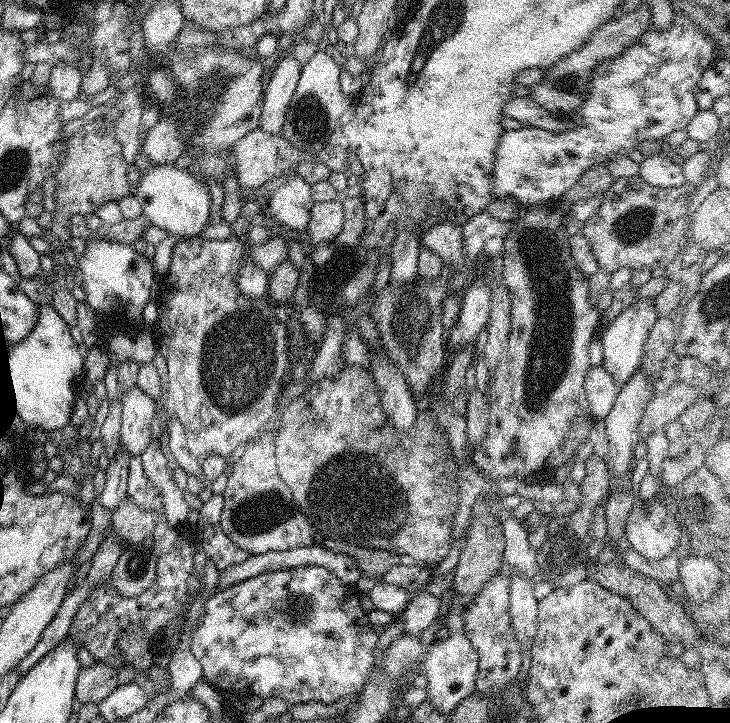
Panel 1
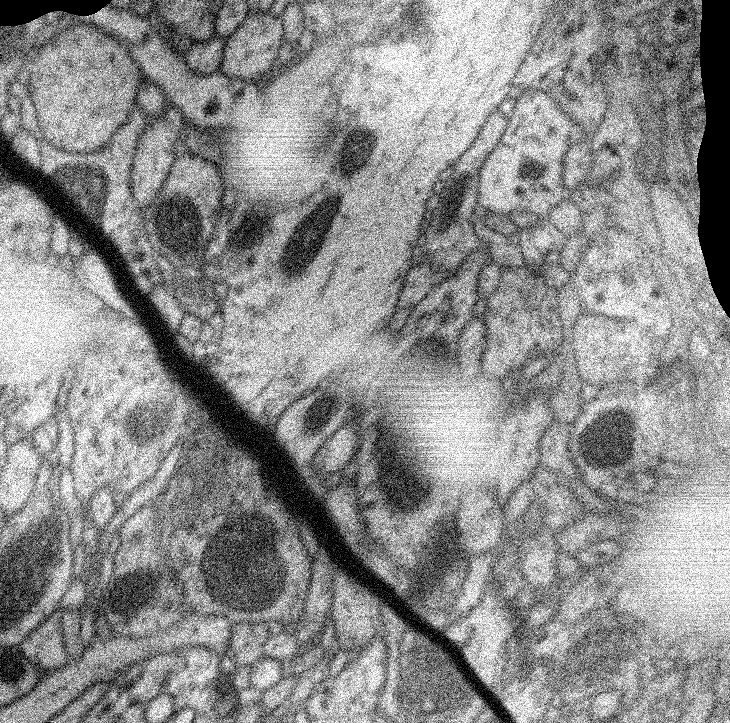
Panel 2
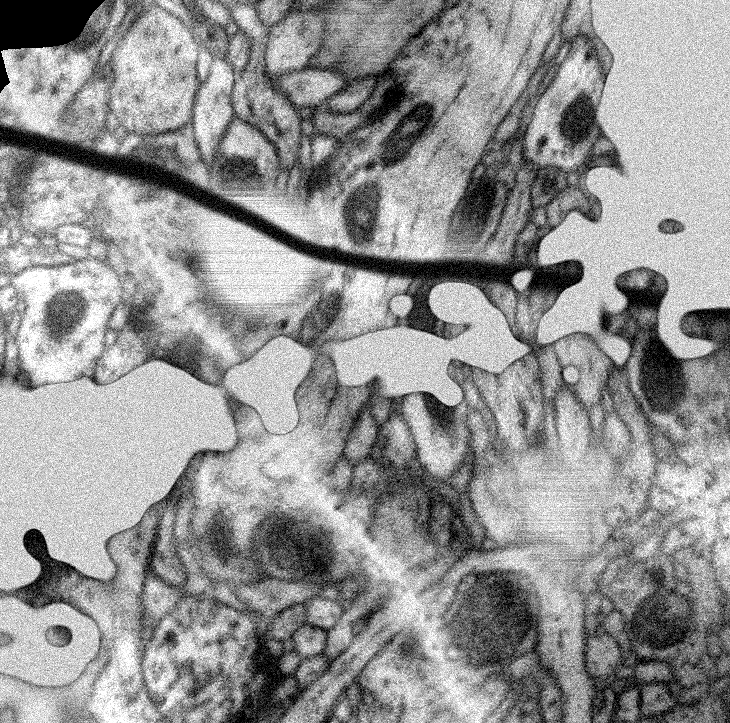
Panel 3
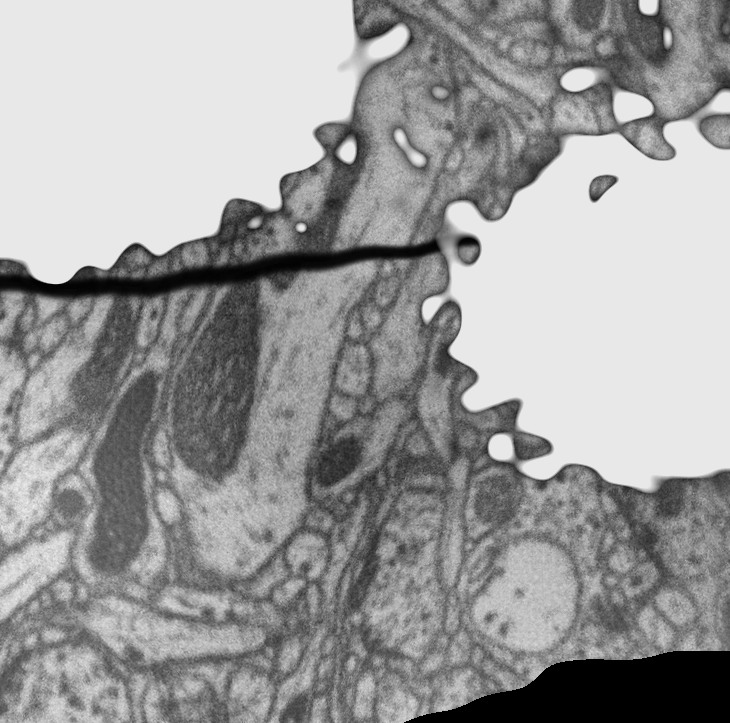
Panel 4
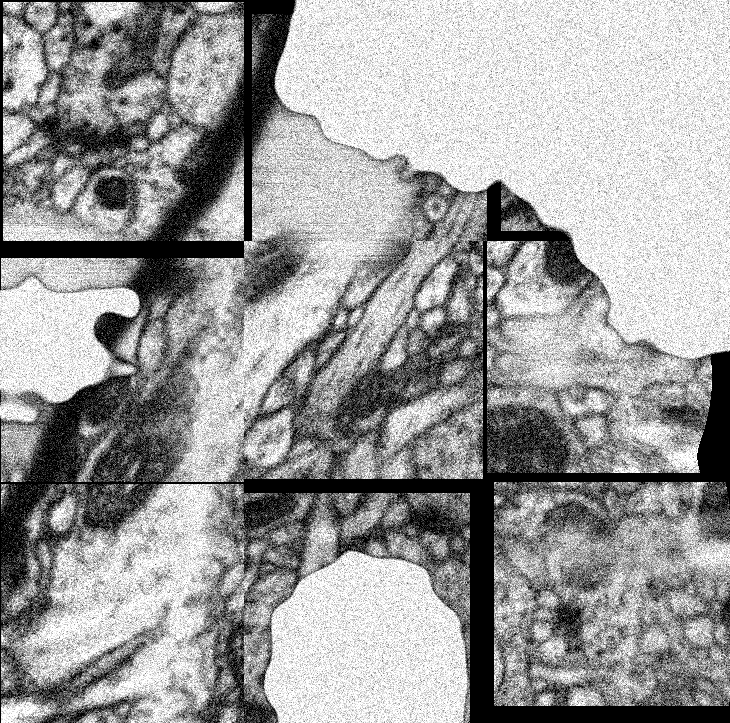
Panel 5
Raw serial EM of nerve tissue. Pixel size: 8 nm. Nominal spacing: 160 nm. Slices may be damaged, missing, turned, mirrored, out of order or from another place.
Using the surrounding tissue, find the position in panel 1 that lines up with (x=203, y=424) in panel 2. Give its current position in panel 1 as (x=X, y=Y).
(x=289, y=357)

